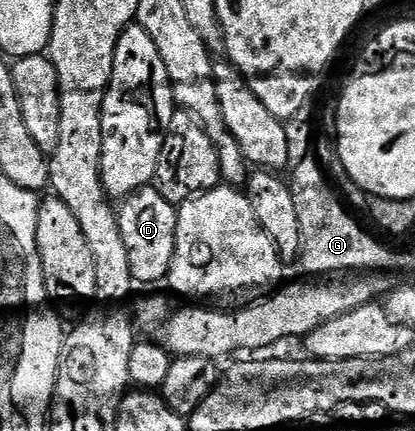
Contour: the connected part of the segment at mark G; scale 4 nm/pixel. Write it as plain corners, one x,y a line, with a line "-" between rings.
309,155
293,166
288,179
290,190
295,200
296,215
299,216
302,251
298,257
298,263
304,267
305,274
322,276
325,273
335,273
337,270
350,269
384,269
387,271
399,268
399,257
392,253
391,249
380,243
356,221
358,220
331,190
328,191
323,181
326,180
325,172
321,164
314,159
315,156

